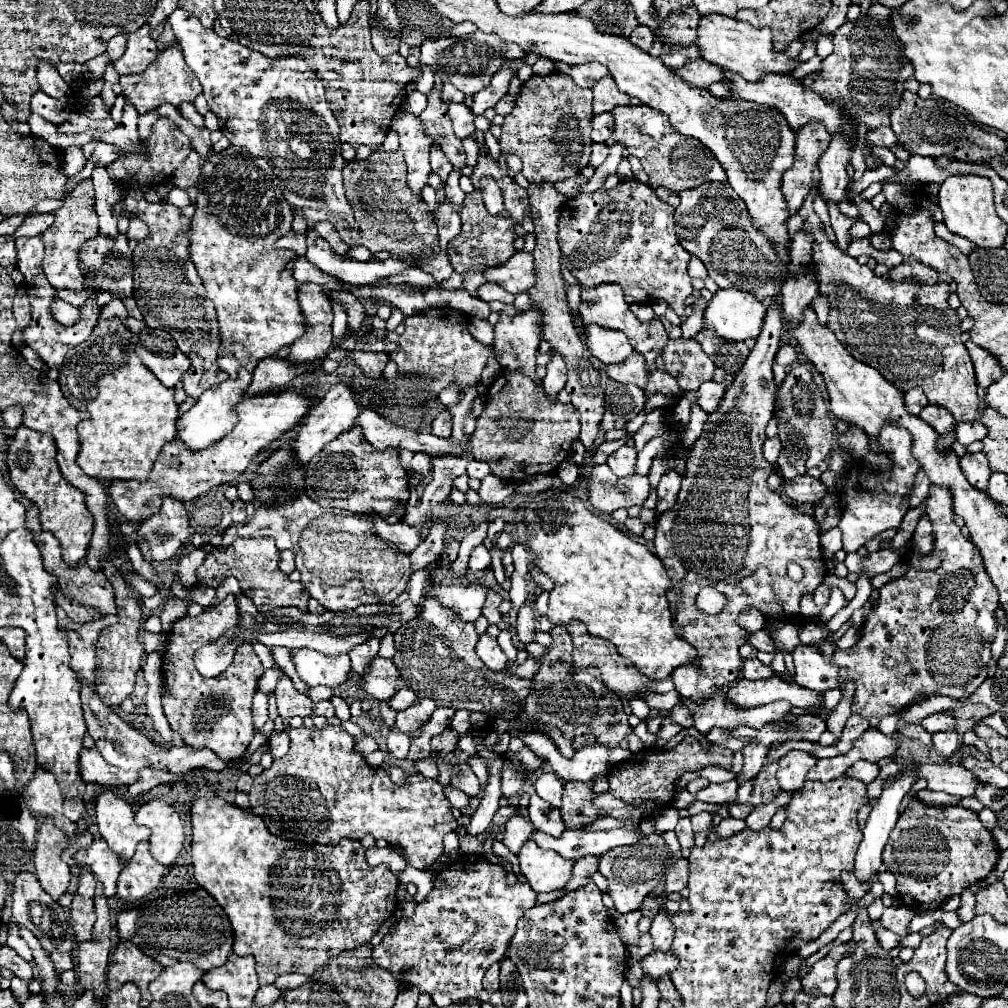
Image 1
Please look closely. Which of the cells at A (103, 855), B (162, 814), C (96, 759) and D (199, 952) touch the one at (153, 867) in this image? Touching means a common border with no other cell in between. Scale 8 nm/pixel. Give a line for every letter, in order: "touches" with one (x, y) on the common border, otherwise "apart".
A: touches (117, 880)
B: touches (154, 856)
C: apart
D: touches (155, 889)

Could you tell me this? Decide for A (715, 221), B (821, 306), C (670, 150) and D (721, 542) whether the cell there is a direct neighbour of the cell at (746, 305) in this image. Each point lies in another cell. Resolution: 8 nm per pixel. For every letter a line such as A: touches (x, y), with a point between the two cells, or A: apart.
A: touches (745, 290)
B: apart
C: apart
D: touches (763, 321)

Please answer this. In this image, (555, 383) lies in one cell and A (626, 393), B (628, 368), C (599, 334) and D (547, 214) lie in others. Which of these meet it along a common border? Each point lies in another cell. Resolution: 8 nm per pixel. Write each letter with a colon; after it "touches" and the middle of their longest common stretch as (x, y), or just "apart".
A: apart
B: apart
C: apart
D: touches (565, 366)

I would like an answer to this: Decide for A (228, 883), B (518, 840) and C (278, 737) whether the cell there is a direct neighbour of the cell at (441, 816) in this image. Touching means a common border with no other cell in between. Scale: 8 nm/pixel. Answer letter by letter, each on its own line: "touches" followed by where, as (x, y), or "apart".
A: touches (293, 839)
B: apart
C: touches (289, 743)

